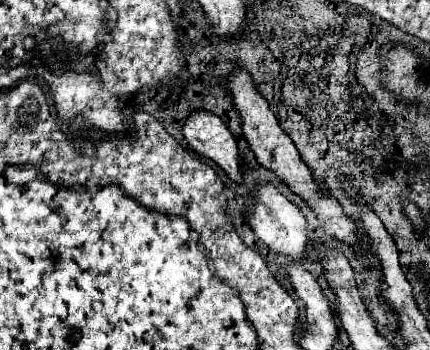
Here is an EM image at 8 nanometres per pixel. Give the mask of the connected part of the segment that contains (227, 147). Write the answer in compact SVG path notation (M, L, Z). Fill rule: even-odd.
M192 110L182 124L190 150L214 160L234 182L240 182L238 146L228 126L208 110Z

